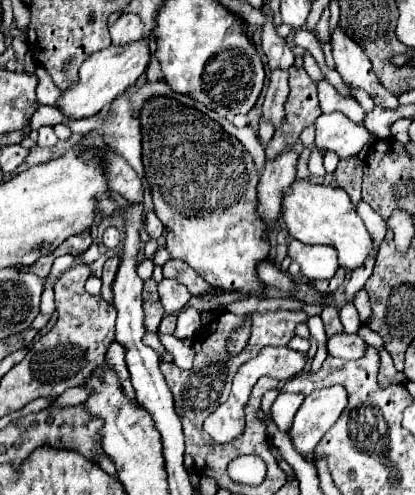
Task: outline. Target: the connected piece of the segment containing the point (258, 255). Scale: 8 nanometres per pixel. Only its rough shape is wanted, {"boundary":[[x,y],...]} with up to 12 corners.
{"boundary":[[171,96],[141,112],[171,258],[259,292],[253,158]]}

